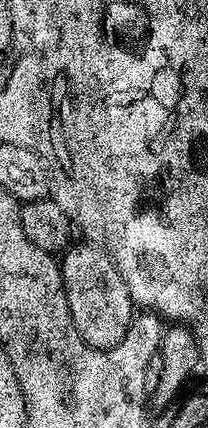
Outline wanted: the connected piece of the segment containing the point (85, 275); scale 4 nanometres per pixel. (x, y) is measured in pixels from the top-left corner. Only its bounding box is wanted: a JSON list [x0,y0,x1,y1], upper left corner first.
[60,243,136,348]

